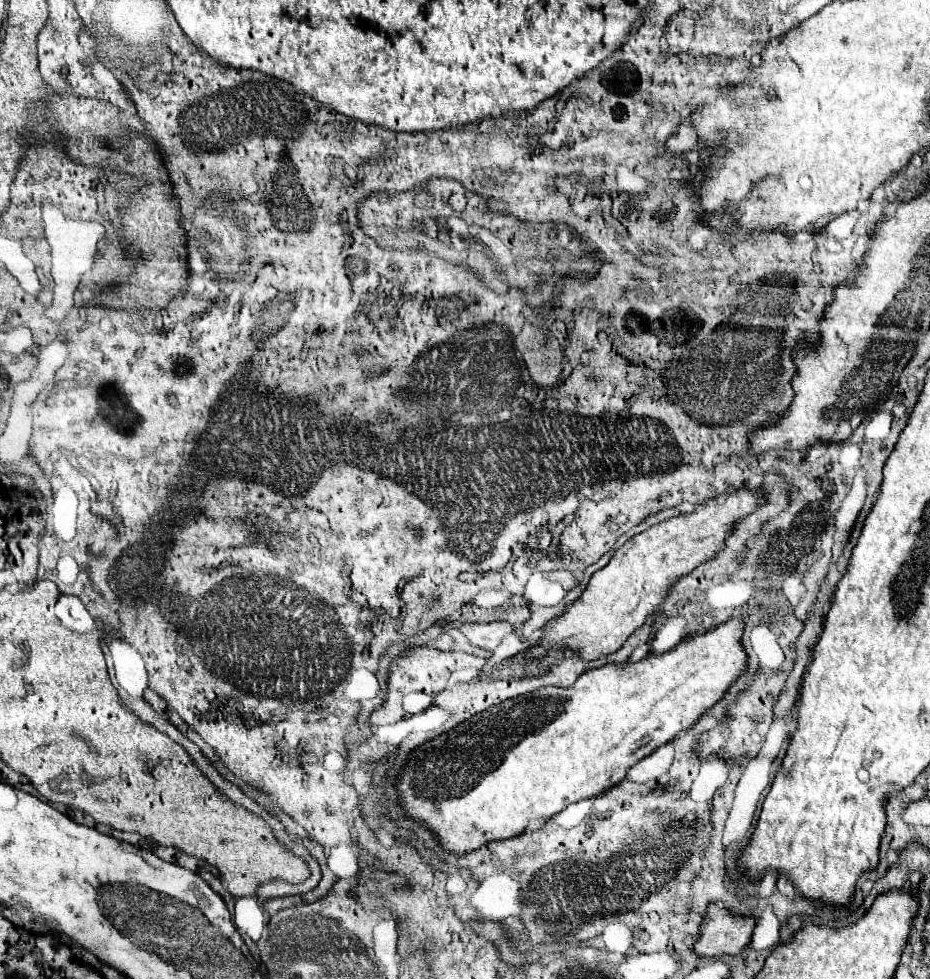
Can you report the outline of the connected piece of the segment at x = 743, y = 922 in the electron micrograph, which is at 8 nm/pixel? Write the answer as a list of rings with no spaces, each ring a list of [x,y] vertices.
[[[715,902],[707,908],[699,940],[693,950],[701,958],[715,956],[739,956],[749,944],[755,928],[755,920],[731,916],[721,902]]]

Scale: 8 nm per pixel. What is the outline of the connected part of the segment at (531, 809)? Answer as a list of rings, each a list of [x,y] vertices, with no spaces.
[[[729,620],[727,624],[721,624],[705,634],[693,636],[691,642],[681,642],[675,648],[667,650],[665,654],[657,654],[657,656],[649,656],[643,658],[635,664],[627,662],[627,664],[607,664],[603,668],[595,668],[595,670],[587,670],[583,672],[577,682],[569,688],[541,688],[535,690],[531,694],[523,694],[517,698],[509,698],[505,702],[501,702],[499,706],[493,706],[481,714],[475,714],[473,718],[461,722],[459,726],[443,732],[441,736],[427,740],[425,744],[417,746],[415,750],[411,750],[411,754],[407,756],[405,766],[399,770],[397,778],[395,778],[395,788],[399,792],[399,806],[405,812],[405,816],[417,824],[421,824],[423,828],[427,828],[433,838],[437,840],[439,848],[443,852],[451,852],[455,856],[463,856],[467,852],[479,850],[481,846],[489,844],[489,842],[497,842],[497,840],[507,840],[507,838],[515,838],[519,834],[523,834],[529,824],[537,822],[537,820],[547,820],[551,816],[555,816],[557,812],[561,812],[563,808],[567,808],[569,804],[593,798],[597,794],[601,794],[603,790],[615,786],[617,782],[621,782],[627,774],[627,770],[631,766],[635,766],[639,760],[643,760],[645,756],[649,756],[655,748],[671,742],[679,732],[691,728],[699,714],[703,714],[709,706],[713,706],[717,700],[723,698],[723,694],[727,692],[727,688],[737,680],[737,676],[745,670],[745,652],[741,648],[741,632],[743,632],[743,622],[741,620]]]

